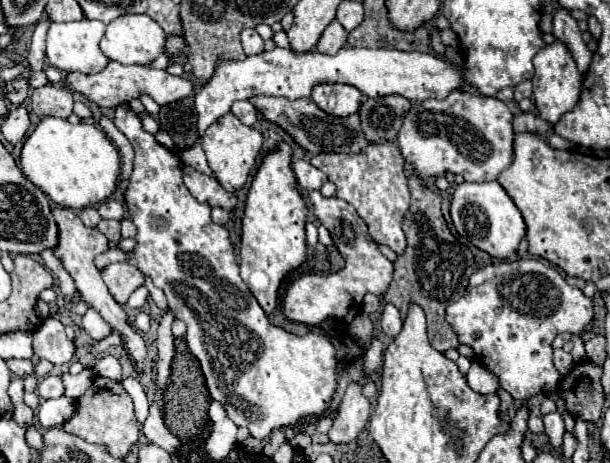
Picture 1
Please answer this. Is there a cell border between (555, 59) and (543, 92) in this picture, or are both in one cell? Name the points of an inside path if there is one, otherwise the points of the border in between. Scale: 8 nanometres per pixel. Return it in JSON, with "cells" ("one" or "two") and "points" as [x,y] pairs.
{"cells":"one","points":[[543,59]]}

